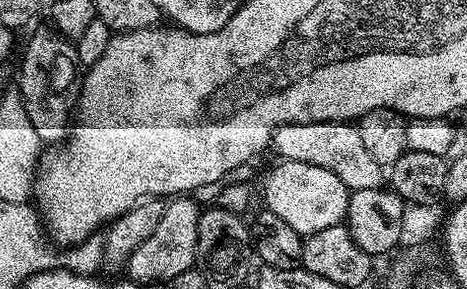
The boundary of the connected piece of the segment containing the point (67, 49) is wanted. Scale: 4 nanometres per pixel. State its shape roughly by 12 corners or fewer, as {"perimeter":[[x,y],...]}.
{"perimeter":[[45,26],[20,60],[18,94],[45,145],[67,141],[78,61]]}

